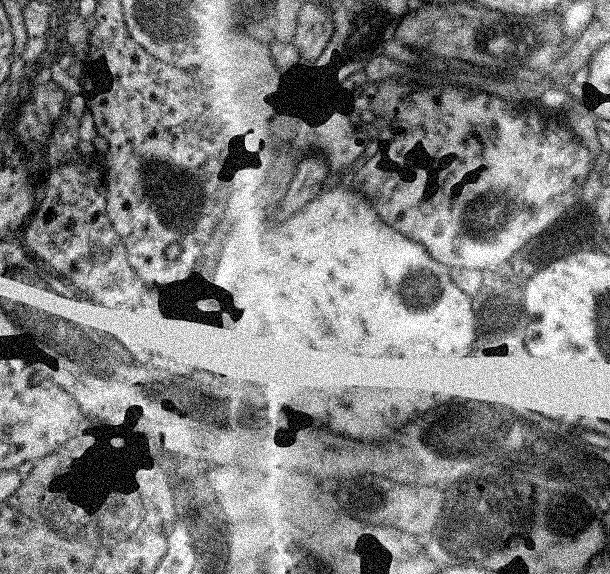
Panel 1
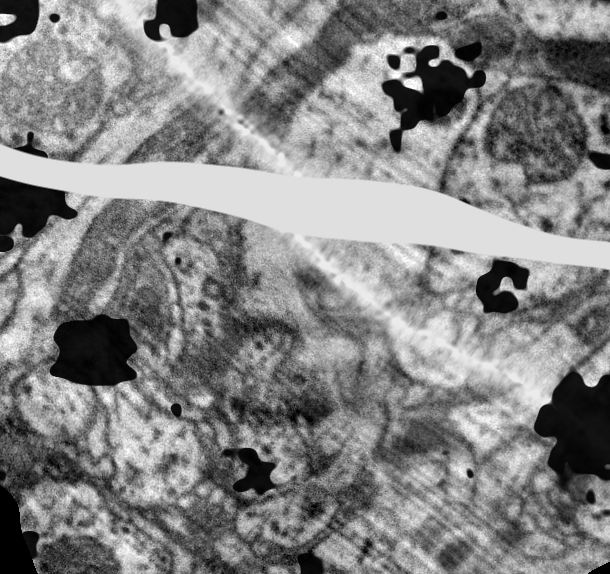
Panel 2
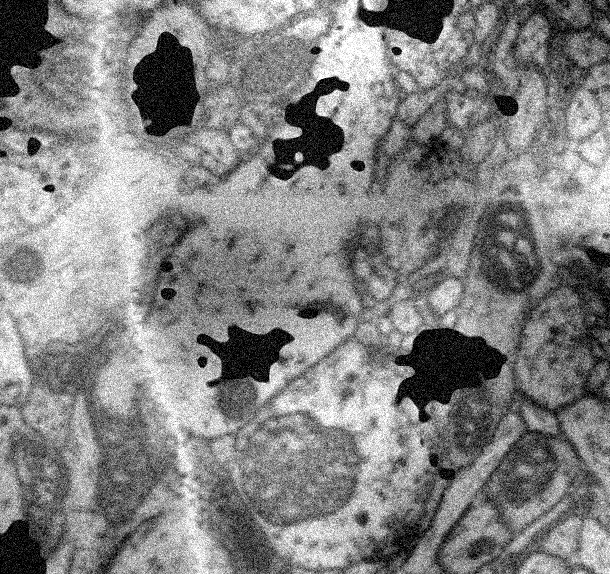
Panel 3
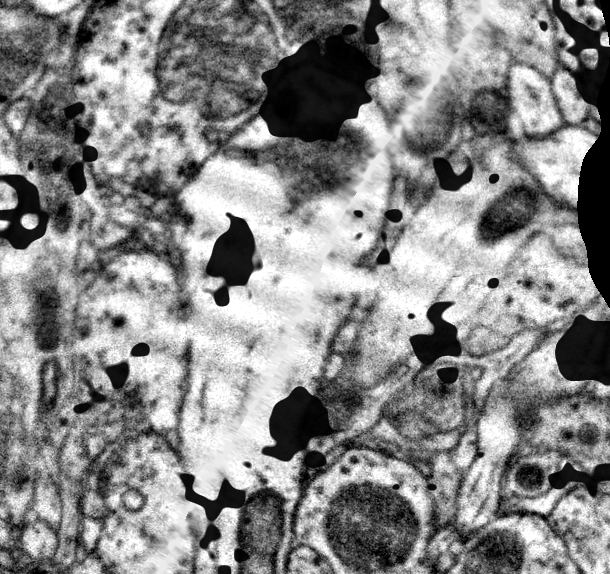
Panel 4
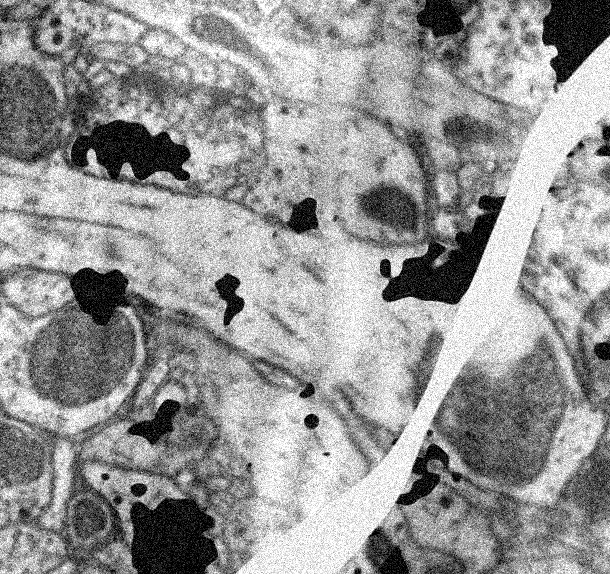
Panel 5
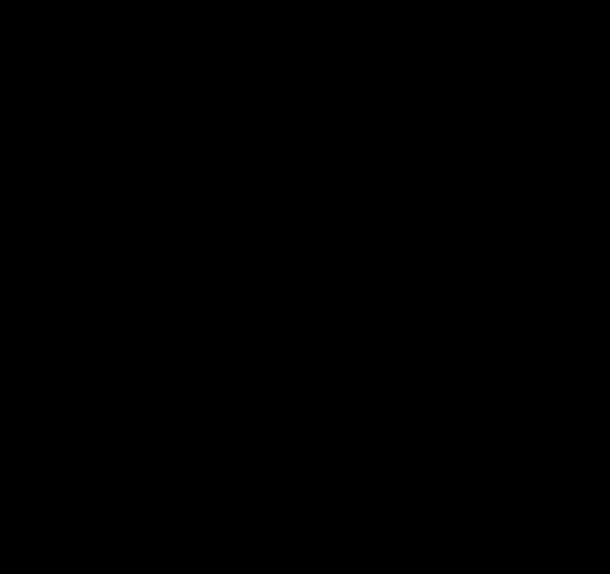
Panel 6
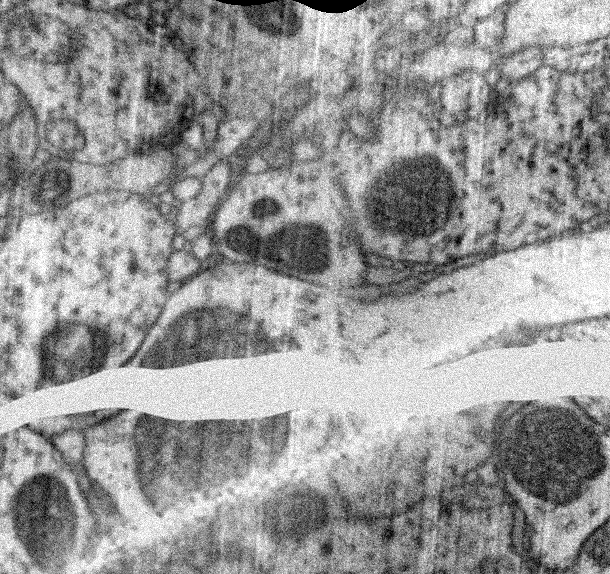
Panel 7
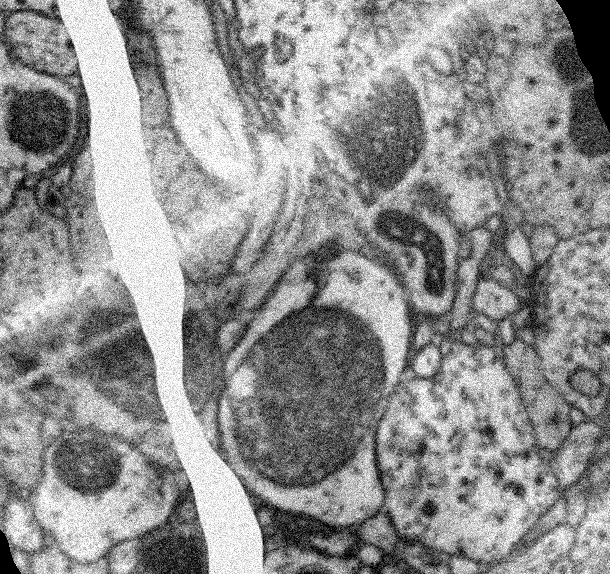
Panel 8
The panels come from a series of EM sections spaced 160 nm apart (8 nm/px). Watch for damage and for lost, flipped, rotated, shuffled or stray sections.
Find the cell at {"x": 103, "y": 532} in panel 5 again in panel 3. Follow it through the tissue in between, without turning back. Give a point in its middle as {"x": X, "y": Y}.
{"x": 83, "y": 1}

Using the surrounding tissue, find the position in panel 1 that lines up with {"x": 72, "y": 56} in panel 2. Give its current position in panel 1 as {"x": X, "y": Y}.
{"x": 124, "y": 521}

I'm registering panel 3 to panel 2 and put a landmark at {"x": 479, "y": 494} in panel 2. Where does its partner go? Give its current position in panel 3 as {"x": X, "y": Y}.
{"x": 589, "y": 276}

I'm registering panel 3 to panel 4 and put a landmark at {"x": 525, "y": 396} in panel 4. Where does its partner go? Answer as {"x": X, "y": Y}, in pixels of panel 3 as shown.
{"x": 66, "y": 86}

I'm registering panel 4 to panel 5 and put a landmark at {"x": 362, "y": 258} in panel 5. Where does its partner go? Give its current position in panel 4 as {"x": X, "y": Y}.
{"x": 201, "y": 300}

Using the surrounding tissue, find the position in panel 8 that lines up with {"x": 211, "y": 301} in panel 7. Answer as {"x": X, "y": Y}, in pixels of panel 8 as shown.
{"x": 381, "y": 344}

